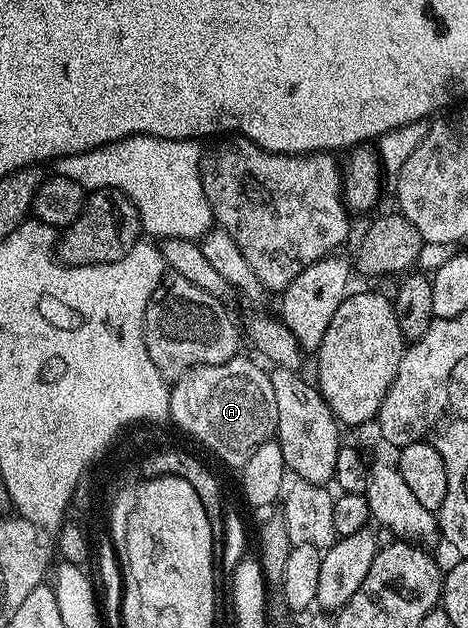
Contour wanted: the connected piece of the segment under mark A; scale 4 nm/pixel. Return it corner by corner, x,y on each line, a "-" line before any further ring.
238,356
227,360
223,364
207,364
206,366
193,366
191,369
186,370
184,374
180,375
172,383
169,392
169,418
181,430
186,430
191,437
197,442
202,442
211,453
217,458
222,458
229,466
240,468
247,464
247,460
251,456
251,452
255,452
255,448
259,448
259,444
270,441
276,435
277,421
279,420
279,412
275,408
275,388
271,388
271,380
264,365
256,366
249,358

